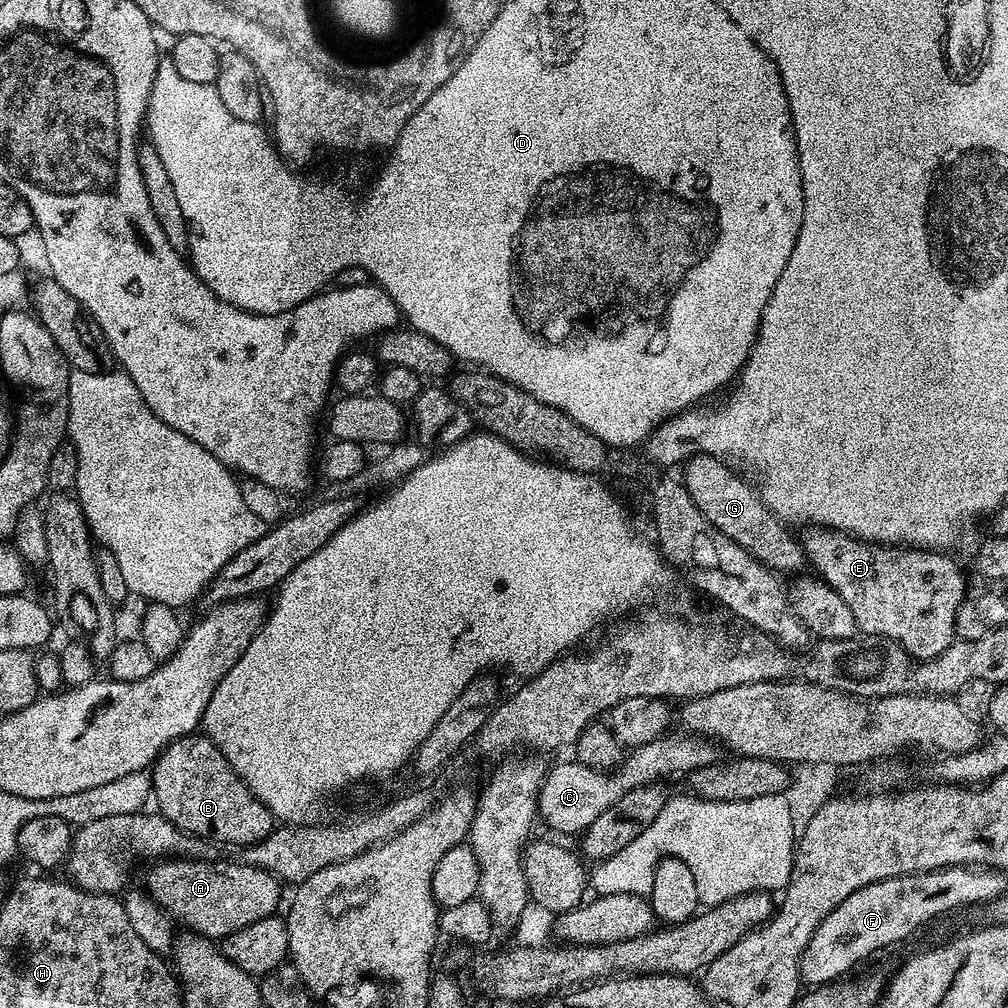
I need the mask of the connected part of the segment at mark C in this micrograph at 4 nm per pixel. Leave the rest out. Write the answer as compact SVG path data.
M665 734L657 740L646 742L645 745L633 747L621 763L611 770L588 768L577 762L547 769L540 787L539 819L544 819L556 832L583 833L584 829L590 826L590 822L598 818L598 814L610 810L614 802L630 794L635 788L663 781L663 776L672 776L675 772L689 774L717 763L716 748L717 745L706 736L680 734L680 737L676 737Z

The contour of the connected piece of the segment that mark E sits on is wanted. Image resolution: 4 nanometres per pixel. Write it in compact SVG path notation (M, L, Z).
M808 526L803 529L802 545L807 556L807 563L816 567L815 573L819 579L825 580L826 583L834 589L842 598L842 602L846 602L846 606L850 606L850 614L854 614L854 622L857 629L861 633L865 632L868 638L883 638L891 640L893 643L901 645L901 647L919 661L932 660L934 657L941 656L956 639L956 622L957 612L961 605L966 602L966 578L963 570L958 566L957 562L952 560L945 553L938 550L913 549L908 546L889 546L887 544L873 544L867 540L860 540L856 536L850 536L847 532L837 532L830 528L822 528L819 526Z

